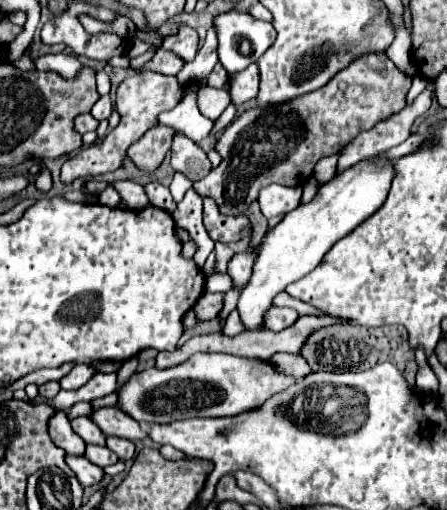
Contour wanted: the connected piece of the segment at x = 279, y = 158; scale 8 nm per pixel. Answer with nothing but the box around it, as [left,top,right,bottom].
[194,52,412,216]

